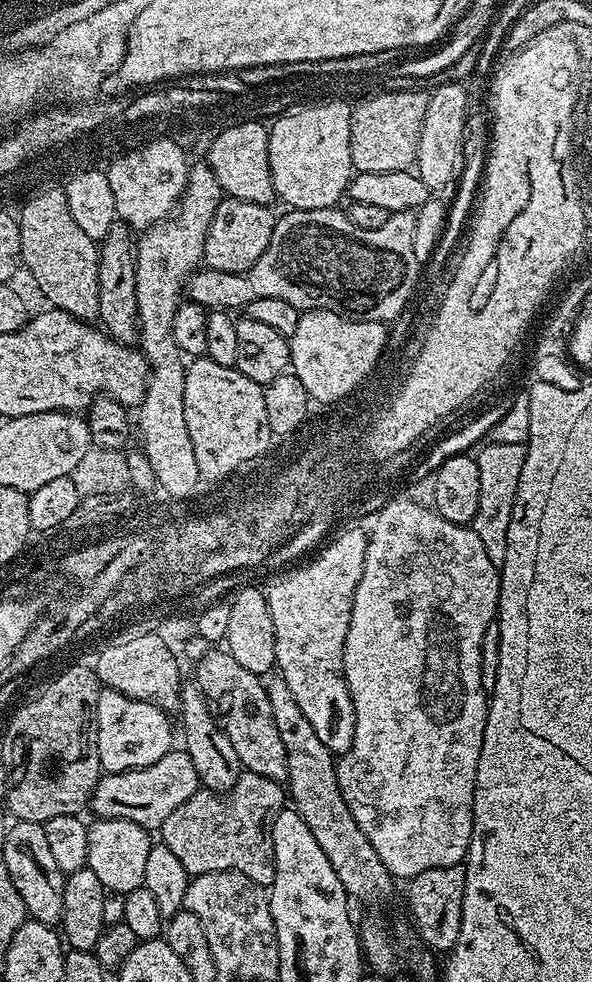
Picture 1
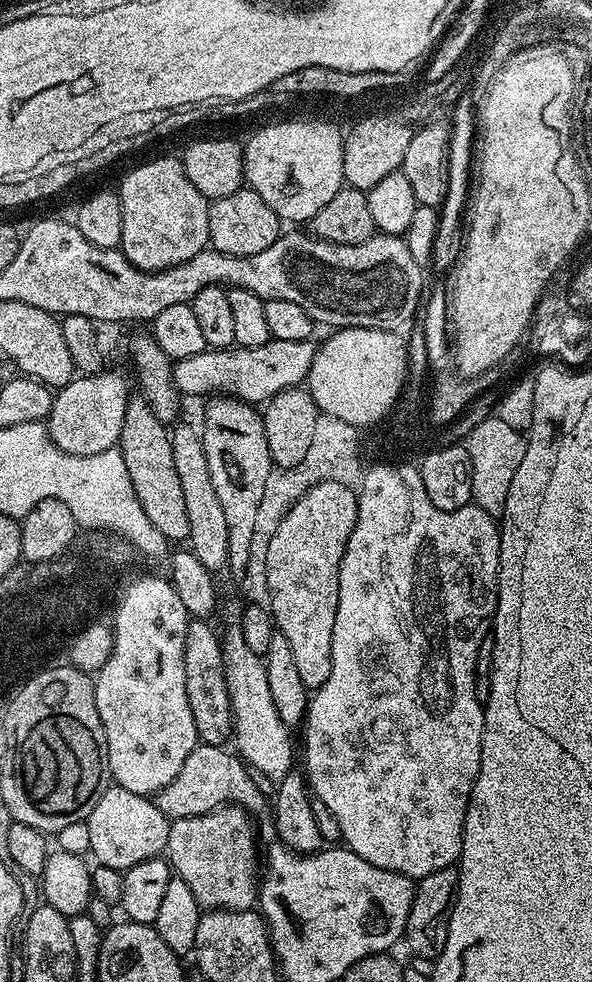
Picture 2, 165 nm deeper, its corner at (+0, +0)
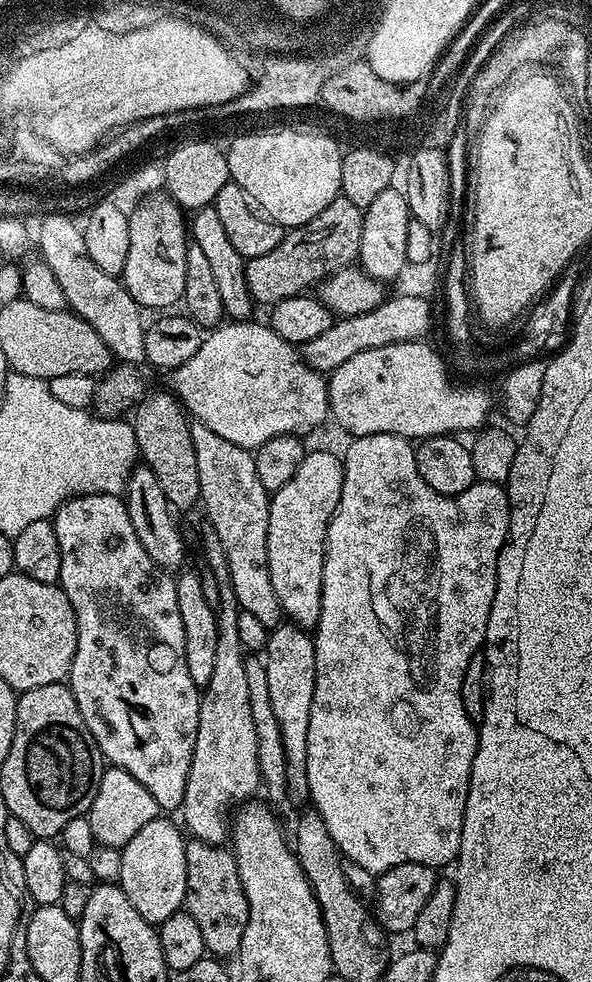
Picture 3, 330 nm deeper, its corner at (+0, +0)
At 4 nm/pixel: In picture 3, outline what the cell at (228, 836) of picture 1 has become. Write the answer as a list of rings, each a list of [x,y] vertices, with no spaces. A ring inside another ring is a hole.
[[[195,838],[184,845],[186,850],[186,898],[184,908],[198,922],[202,942],[213,957],[235,957],[240,951],[242,934],[246,934],[248,903],[238,878],[236,857],[227,847],[207,844]]]

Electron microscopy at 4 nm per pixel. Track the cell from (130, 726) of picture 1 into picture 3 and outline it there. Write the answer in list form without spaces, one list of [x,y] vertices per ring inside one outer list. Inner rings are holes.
[[[85,492],[79,496],[65,500],[56,509],[55,516],[51,517],[54,534],[58,534],[58,550],[62,550],[62,570],[58,581],[60,589],[70,598],[70,606],[74,606],[76,619],[76,633],[78,642],[74,650],[74,662],[68,671],[67,685],[72,689],[74,702],[78,702],[78,710],[82,710],[82,718],[86,718],[86,726],[90,726],[90,734],[94,734],[94,742],[98,742],[100,752],[111,767],[126,770],[134,774],[146,790],[158,802],[161,810],[168,808],[179,809],[184,803],[186,794],[186,778],[190,774],[190,762],[194,754],[194,742],[198,734],[198,710],[200,709],[201,689],[190,678],[190,670],[186,670],[186,646],[184,645],[184,631],[182,617],[178,615],[178,598],[176,597],[176,582],[163,568],[159,568],[146,554],[142,542],[138,542],[138,534],[134,534],[134,525],[130,523],[130,514],[126,510],[120,496],[111,496],[101,492]]]

